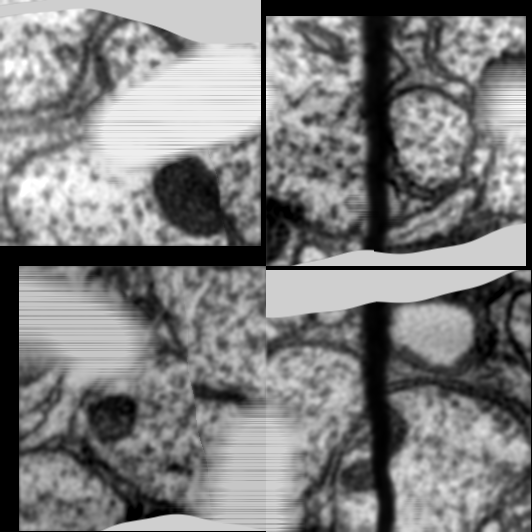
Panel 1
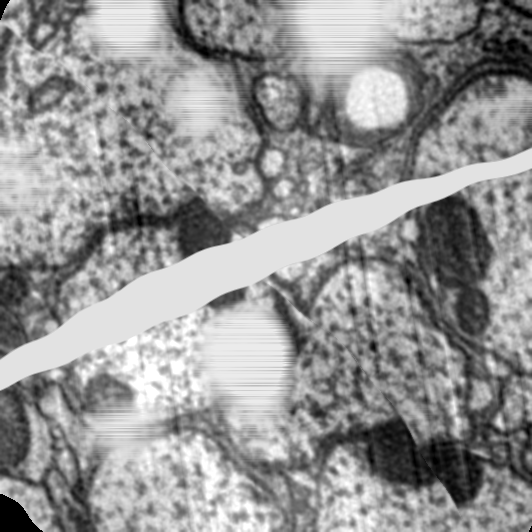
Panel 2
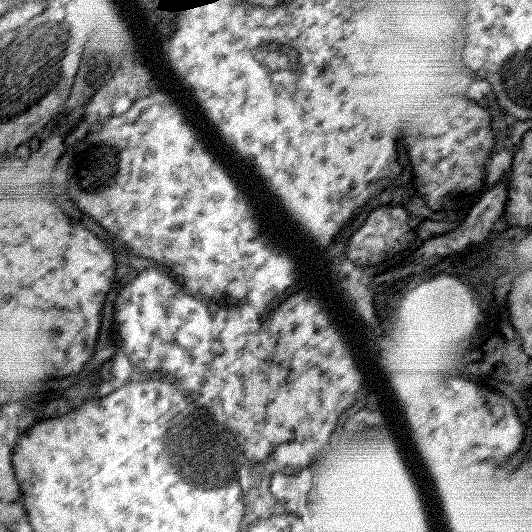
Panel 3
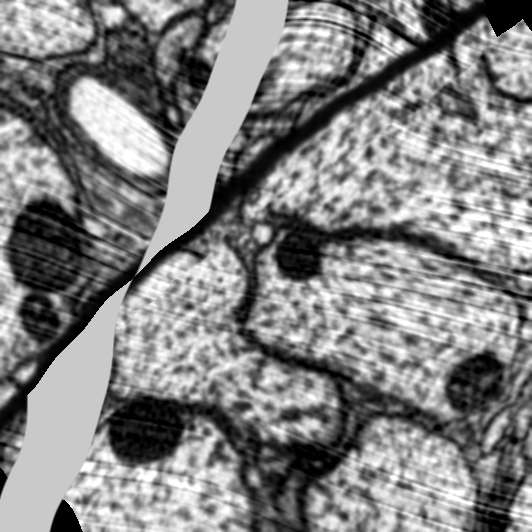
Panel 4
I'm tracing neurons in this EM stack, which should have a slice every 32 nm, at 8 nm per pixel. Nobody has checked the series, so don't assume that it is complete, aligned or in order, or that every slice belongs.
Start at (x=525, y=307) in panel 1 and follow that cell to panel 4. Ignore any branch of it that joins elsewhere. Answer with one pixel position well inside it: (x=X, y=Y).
(x=35, y=10)

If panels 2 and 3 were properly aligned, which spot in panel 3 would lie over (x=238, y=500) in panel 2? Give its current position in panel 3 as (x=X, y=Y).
(x=70, y=323)

